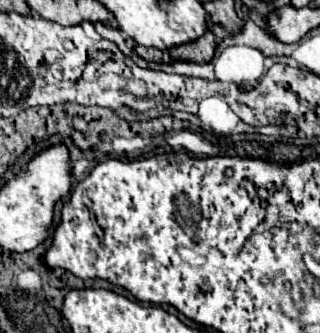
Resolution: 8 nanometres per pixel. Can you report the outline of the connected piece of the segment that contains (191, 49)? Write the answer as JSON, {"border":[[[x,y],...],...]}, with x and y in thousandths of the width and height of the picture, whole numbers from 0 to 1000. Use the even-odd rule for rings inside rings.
{"border":[[[644,90],[625,114],[613,114],[606,126],[588,132],[563,132],[525,150],[525,174],[531,180],[606,180],[606,186],[650,186],[669,168],[669,144],[675,144],[675,114],[656,90]]]}

